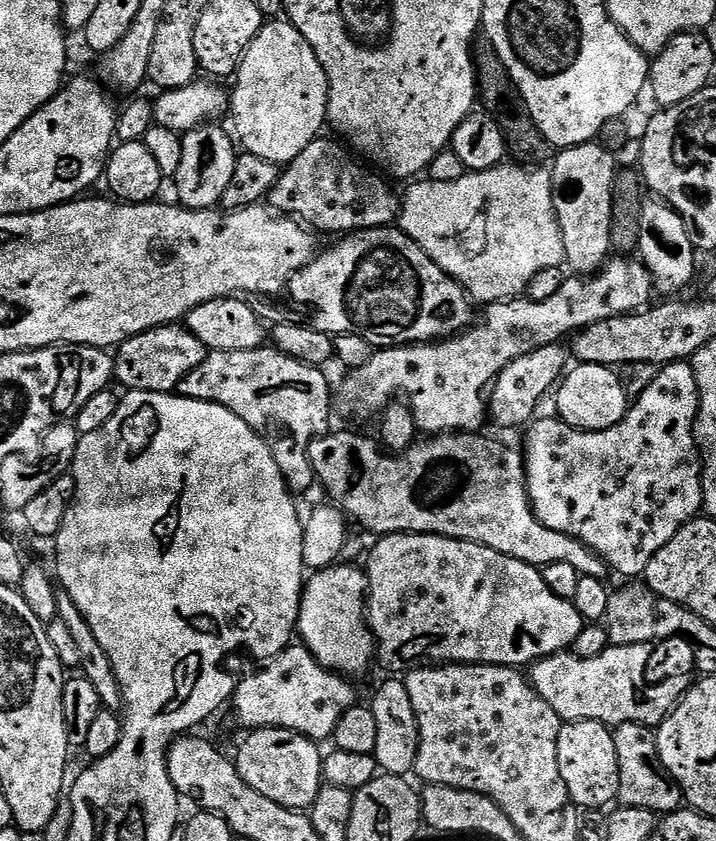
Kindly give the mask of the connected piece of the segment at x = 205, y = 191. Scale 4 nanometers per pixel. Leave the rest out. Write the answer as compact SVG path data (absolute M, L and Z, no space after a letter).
M209 122L183 133L182 163L178 166L178 174L174 177L177 196L175 199L183 207L215 209L220 204L222 194L226 194L226 186L230 186L230 178L234 178L238 148L233 137L229 133L228 137L219 128L220 126L219 123Z

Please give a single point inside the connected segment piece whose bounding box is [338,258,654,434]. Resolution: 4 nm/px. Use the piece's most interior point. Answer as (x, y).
(445, 382)

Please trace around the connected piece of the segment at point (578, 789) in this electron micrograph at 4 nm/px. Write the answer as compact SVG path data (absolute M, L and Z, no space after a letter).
M569 720L561 723L558 734L558 770L562 782L566 782L568 798L577 808L607 809L620 795L620 767L613 729L593 720Z

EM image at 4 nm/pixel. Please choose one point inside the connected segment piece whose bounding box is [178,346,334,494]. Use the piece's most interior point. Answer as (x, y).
(288, 403)

